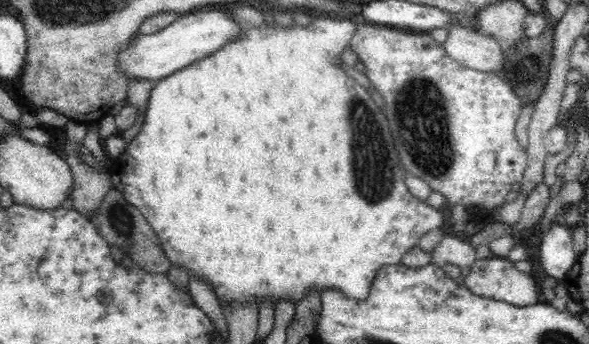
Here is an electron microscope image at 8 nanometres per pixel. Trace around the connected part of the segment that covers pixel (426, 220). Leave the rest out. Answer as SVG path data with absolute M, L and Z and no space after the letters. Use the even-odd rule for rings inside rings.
M319 17L305 28L297 26L289 31L267 27L265 37L263 31L253 29L247 39L239 43L229 41L213 51L213 55L202 56L189 67L154 81L141 131L109 169L112 187L149 222L169 263L185 267L190 276L196 275L209 281L218 301L245 304L245 301L255 299L259 305L268 297L273 304L281 299L297 302L305 291L321 291L321 287L337 287L348 297L365 299L369 295L369 283L373 283L375 273L382 264L401 263L405 253L419 245L428 232L443 224L447 216L445 209L431 208L427 206L427 201L413 197L407 190L406 173L399 165L400 159L393 147L391 129L383 111L375 105L363 86L341 71L343 56L339 61L339 55L343 55L343 49L349 47L355 29L357 24L351 20L333 21L329 17Z

